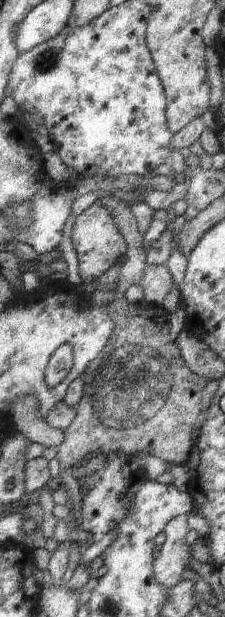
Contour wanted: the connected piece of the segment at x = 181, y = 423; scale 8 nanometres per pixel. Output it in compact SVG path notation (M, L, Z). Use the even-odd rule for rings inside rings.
M119 300L119 303L115 308L110 307L108 310L109 316L115 317L115 329L107 342L103 352L89 364L88 369L84 371L82 379L84 380L83 394L84 397L77 406L77 417L73 421L73 424L65 432L65 442L61 446L56 447L57 458L60 463L61 469L67 468L73 469L77 465L81 464L88 457L96 454L98 450L101 450L105 456L109 454L115 454L115 452L125 452L128 456L133 454L139 454L139 452L151 452L151 455L157 456L165 461L173 462L173 464L180 464L187 458L187 452L189 452L189 446L191 446L191 430L193 430L193 424L197 422L199 418L199 410L201 410L201 394L203 394L203 384L206 383L205 378L193 374L187 364L183 362L181 358L178 343L169 338L169 332L171 332L171 326L169 326L169 313L163 309L163 307L149 303L146 300L141 300L134 305L123 304Z

